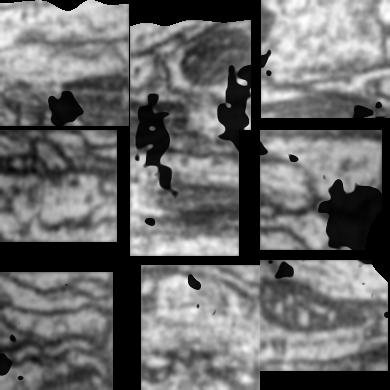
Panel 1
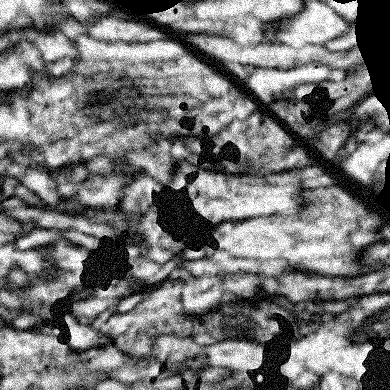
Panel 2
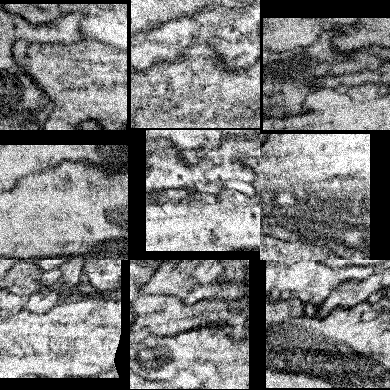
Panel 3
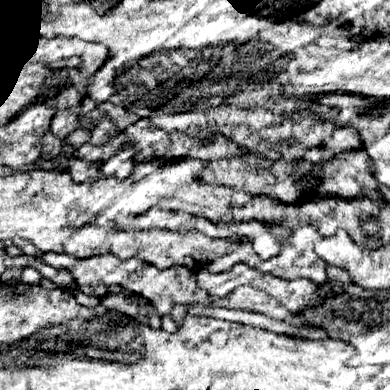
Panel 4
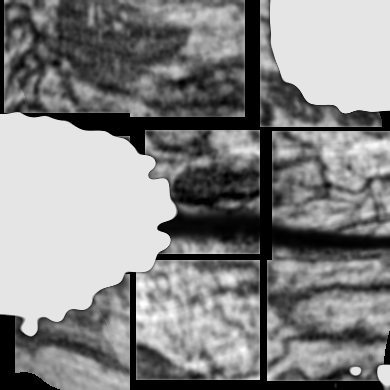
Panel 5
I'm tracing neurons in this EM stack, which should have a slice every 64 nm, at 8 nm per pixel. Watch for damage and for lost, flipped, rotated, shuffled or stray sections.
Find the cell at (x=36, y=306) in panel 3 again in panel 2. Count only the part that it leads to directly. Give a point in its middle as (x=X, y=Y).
(x=97, y=192)

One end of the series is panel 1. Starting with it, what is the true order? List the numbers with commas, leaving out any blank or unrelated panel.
1, 5, 4, 3, 2

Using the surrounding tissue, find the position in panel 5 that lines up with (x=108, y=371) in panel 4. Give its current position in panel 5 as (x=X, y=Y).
(x=94, y=363)

